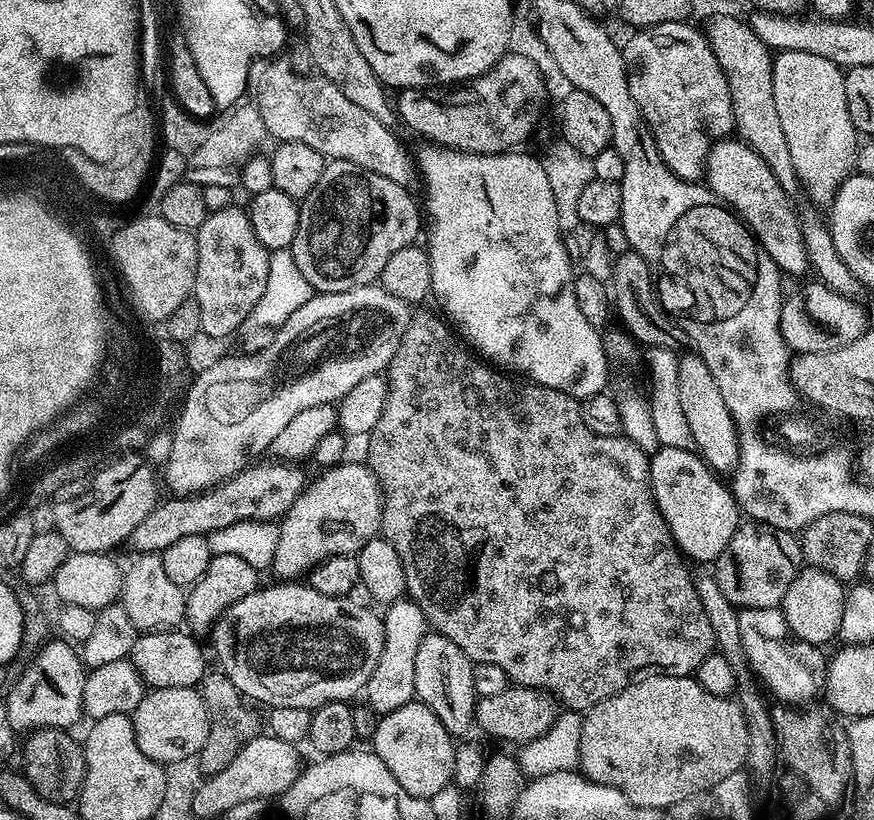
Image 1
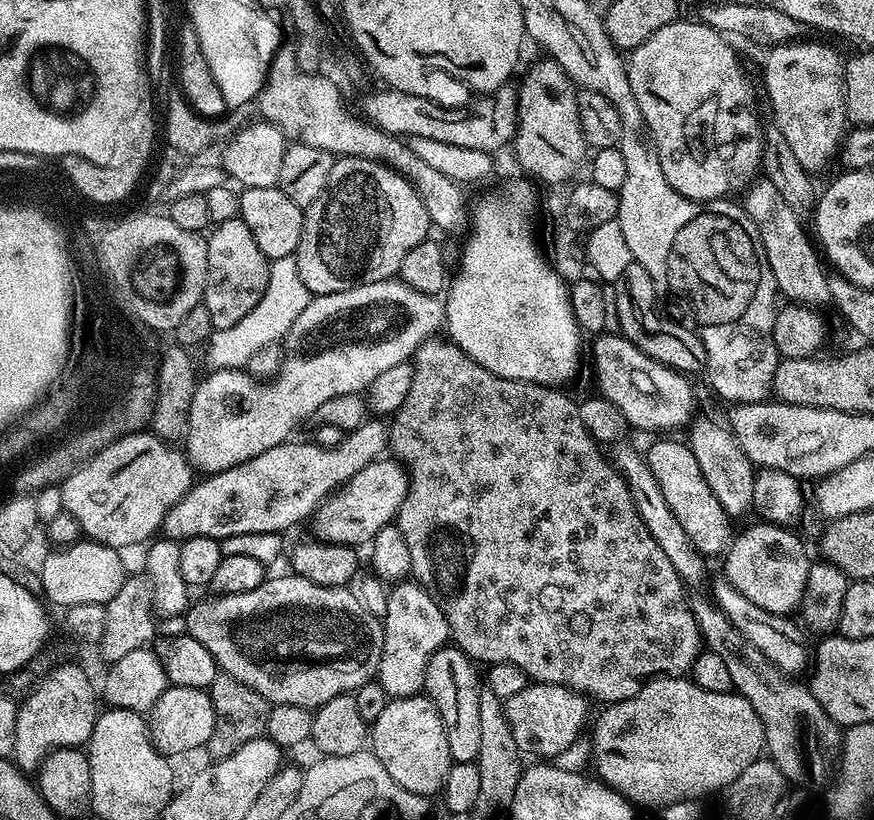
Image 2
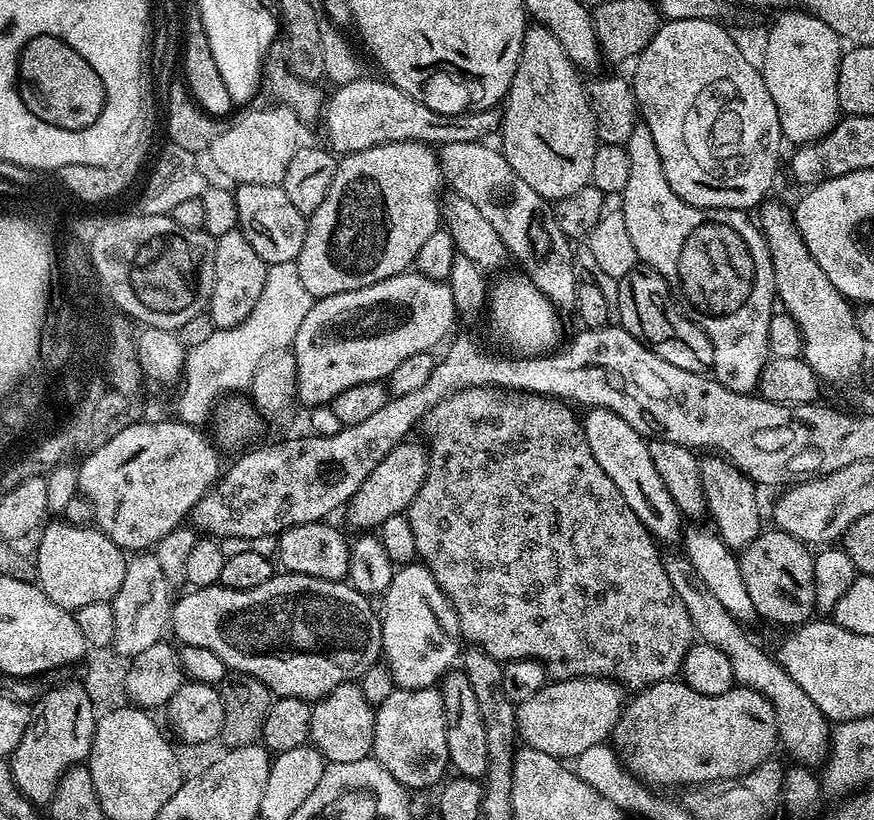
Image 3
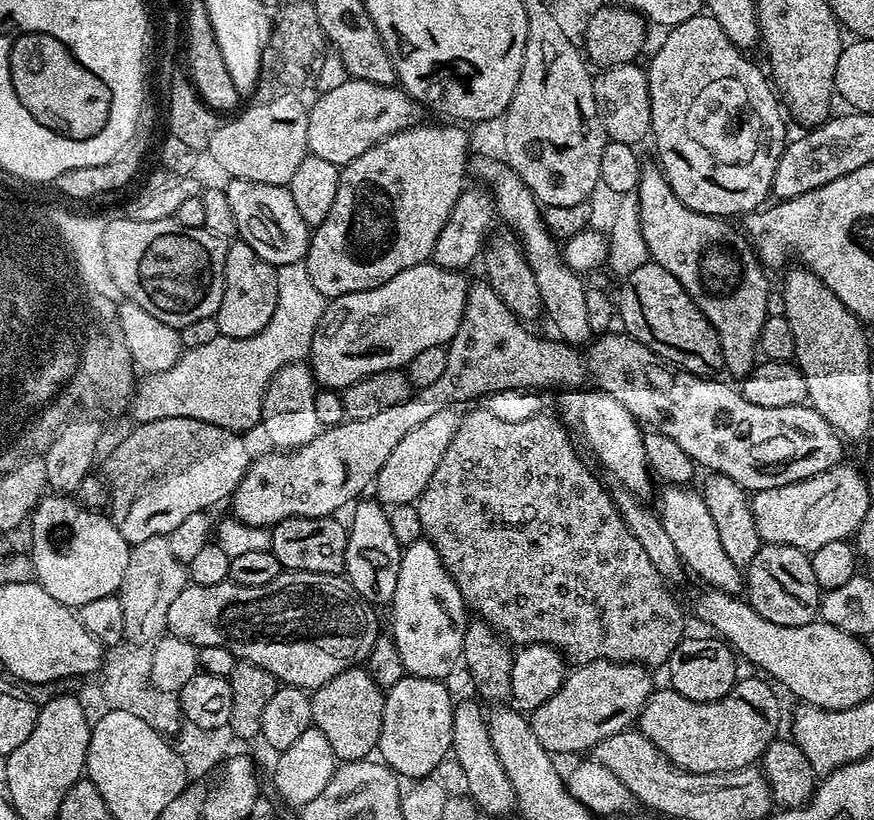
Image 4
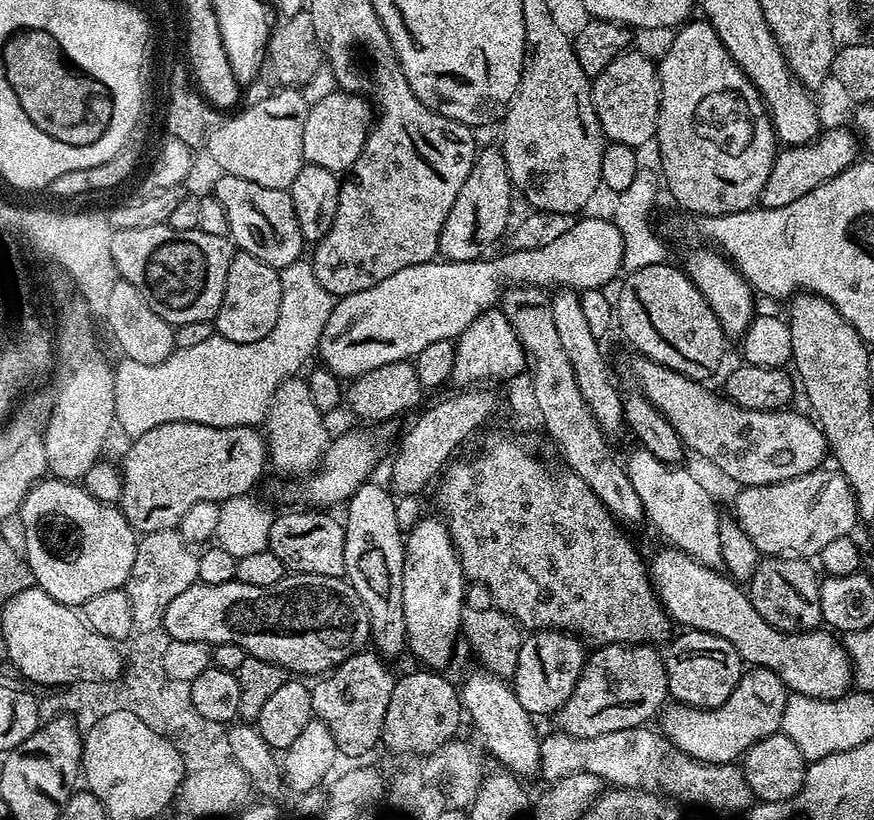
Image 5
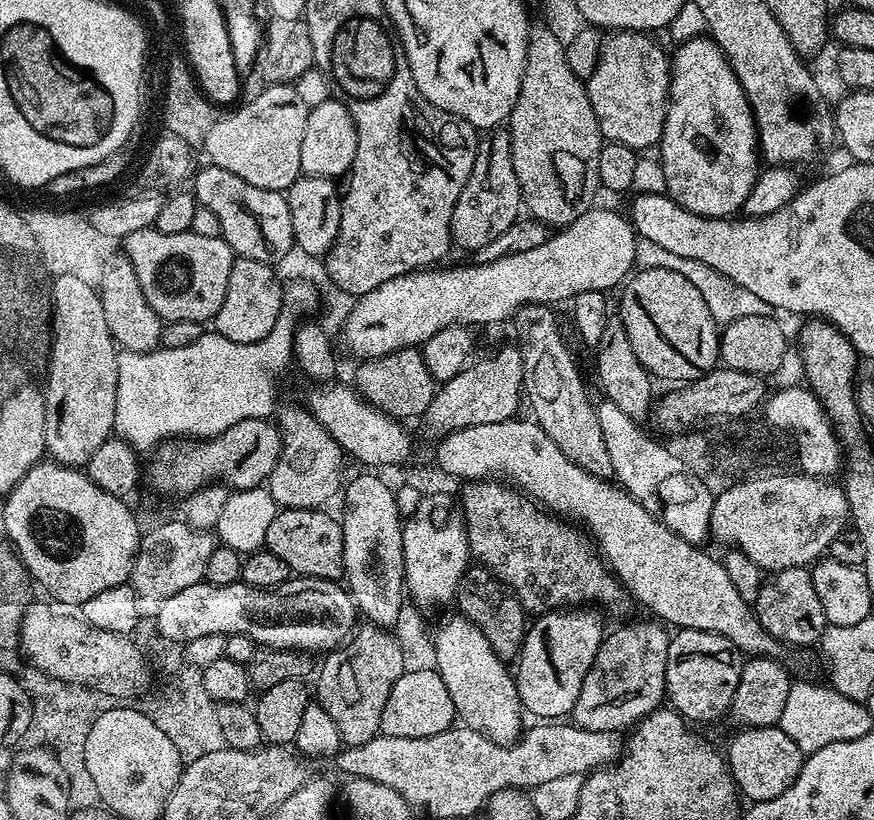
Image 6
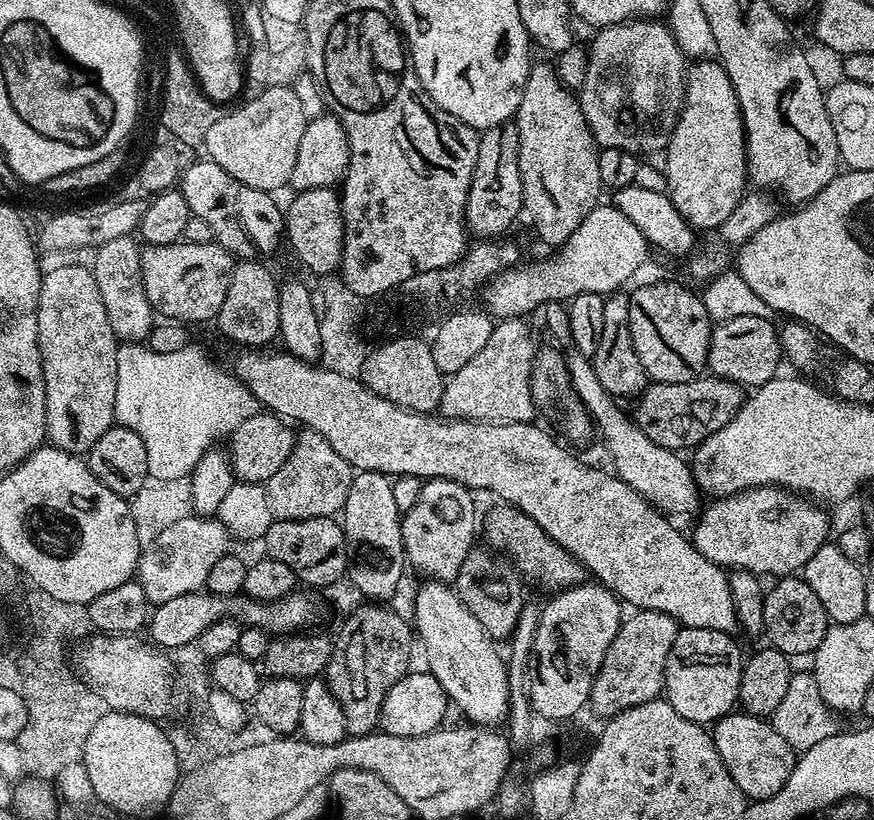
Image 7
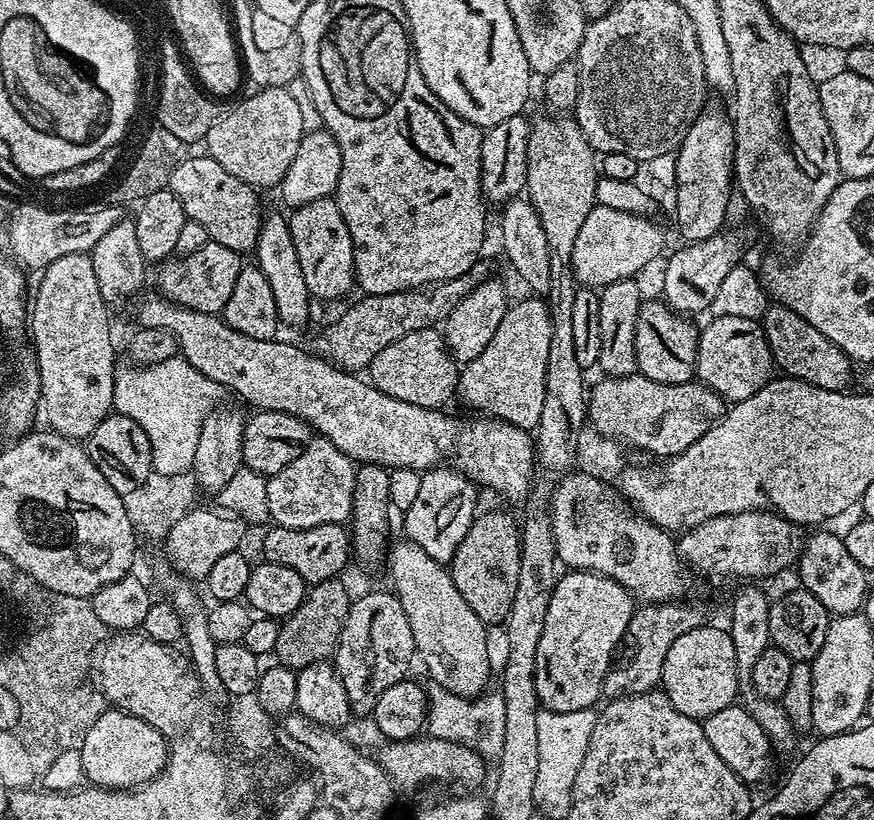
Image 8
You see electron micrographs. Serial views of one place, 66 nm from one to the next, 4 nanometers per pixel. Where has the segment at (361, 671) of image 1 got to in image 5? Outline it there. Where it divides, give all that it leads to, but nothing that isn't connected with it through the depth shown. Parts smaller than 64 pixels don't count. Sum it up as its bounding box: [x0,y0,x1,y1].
[162,572,370,677]

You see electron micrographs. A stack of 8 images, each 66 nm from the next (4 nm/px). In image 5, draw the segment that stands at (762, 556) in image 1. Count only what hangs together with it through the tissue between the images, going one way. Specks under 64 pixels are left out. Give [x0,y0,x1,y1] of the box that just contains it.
[746,555,821,632]

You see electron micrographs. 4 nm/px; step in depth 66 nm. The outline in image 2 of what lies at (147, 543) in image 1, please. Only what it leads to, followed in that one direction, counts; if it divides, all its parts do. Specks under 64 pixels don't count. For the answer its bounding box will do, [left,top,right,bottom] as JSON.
[163,418,390,542]

